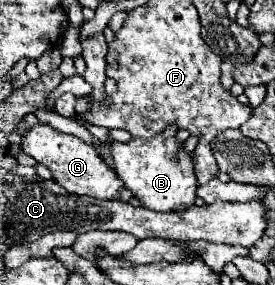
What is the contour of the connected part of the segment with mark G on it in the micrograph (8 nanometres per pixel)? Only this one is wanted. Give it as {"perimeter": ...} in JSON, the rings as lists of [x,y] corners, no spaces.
{"perimeter":[[[38,123],[22,137],[22,151],[34,157],[38,163],[46,165],[54,173],[56,183],[74,195],[88,195],[94,199],[120,199],[120,189],[124,189],[124,183],[116,171],[100,157],[94,145],[84,143],[74,135],[66,135],[46,123]]]}

